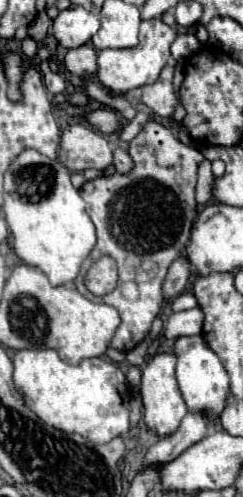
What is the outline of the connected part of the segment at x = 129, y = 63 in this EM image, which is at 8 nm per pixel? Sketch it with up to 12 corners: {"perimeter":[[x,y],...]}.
{"perimeter":[[142,21],[140,43],[102,49],[98,79],[114,93],[154,83],[176,31]]}

